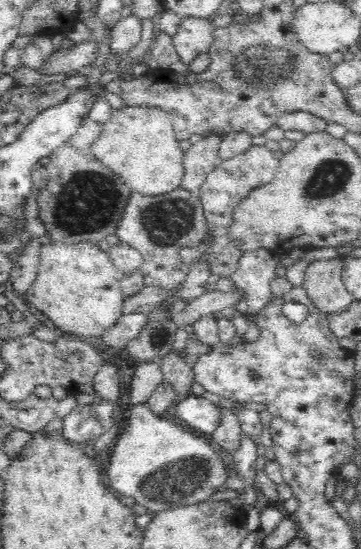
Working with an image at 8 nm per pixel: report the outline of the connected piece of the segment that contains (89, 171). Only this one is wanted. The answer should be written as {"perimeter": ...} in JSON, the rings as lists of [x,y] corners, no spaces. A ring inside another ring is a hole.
{"perimeter":[[[86,116],[72,138],[49,156],[50,164],[47,168],[50,180],[47,188],[40,190],[36,199],[39,218],[51,241],[76,244],[85,240],[98,244],[116,232],[116,226],[130,198],[130,188],[91,153],[90,146],[101,130],[99,122]]]}

